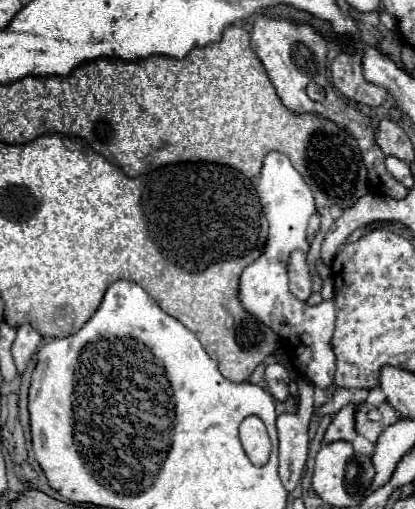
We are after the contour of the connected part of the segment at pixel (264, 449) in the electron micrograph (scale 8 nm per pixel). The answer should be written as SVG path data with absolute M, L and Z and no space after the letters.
M248 416L240 424L240 442L254 466L264 466L270 456L270 438L258 416Z

